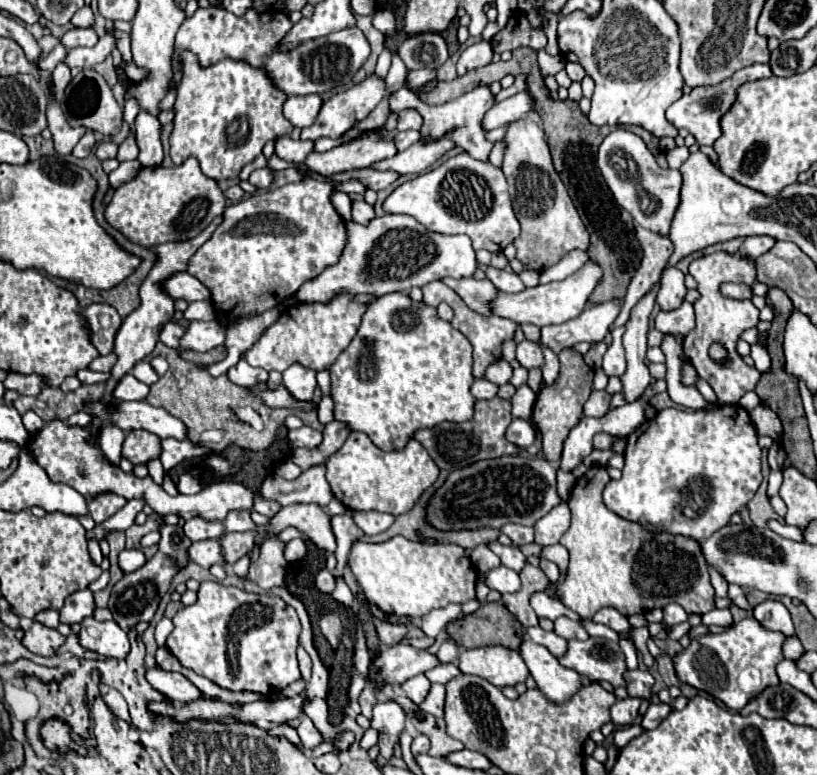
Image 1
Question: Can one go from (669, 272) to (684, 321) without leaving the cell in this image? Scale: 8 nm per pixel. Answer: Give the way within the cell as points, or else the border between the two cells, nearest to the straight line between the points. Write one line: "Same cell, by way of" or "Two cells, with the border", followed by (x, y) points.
Two cells, with the border (660, 309), (666, 311), (674, 310), (676, 307), (679, 307), (683, 303), (683, 300), (685, 300)

